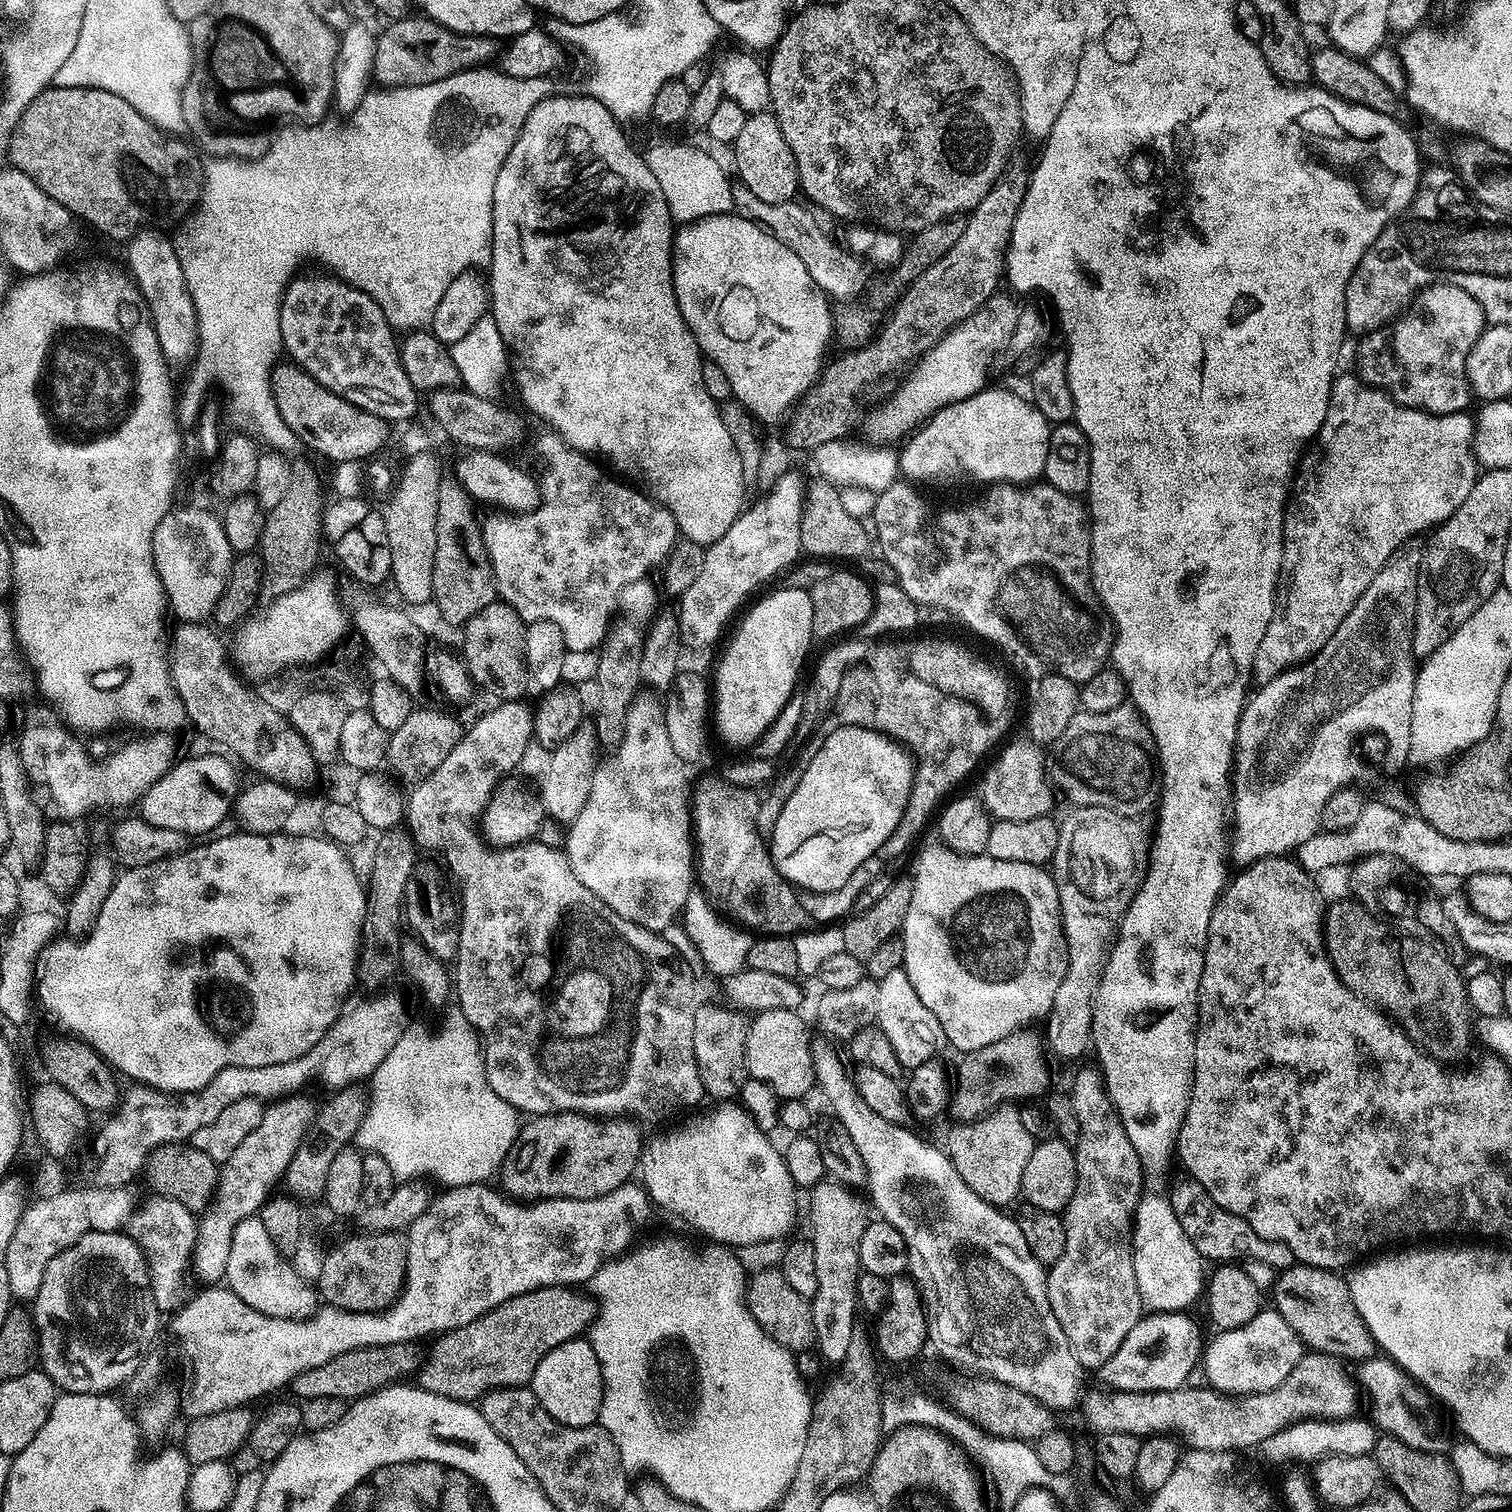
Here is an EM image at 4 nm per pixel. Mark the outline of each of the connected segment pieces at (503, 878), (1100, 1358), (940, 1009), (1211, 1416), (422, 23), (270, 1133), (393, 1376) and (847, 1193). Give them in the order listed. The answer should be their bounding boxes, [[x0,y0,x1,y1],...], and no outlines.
[[406,699,706,1124],[1046,1066,1146,1370],[902,842,1068,1054],[1082,1351,1360,1452],[372,14,498,88],[190,1094,317,1286],[294,1343,422,1402],[807,1178,870,1366]]

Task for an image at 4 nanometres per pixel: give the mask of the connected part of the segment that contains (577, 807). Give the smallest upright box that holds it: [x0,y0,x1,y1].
[538,722,598,822]

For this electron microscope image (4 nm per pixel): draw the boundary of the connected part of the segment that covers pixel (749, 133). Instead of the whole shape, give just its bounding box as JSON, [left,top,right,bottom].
[734,111,800,202]

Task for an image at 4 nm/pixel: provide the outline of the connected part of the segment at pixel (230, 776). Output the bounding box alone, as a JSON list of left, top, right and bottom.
[138,752,238,838]

